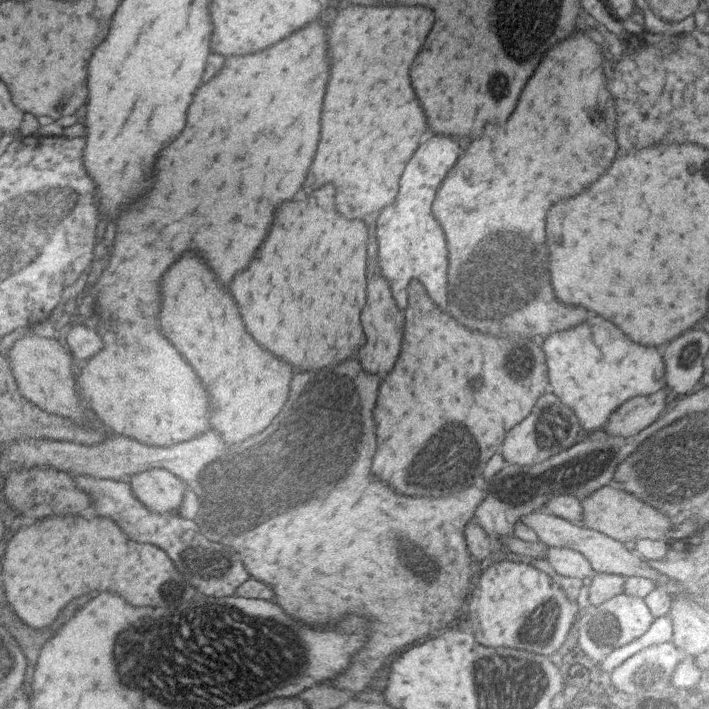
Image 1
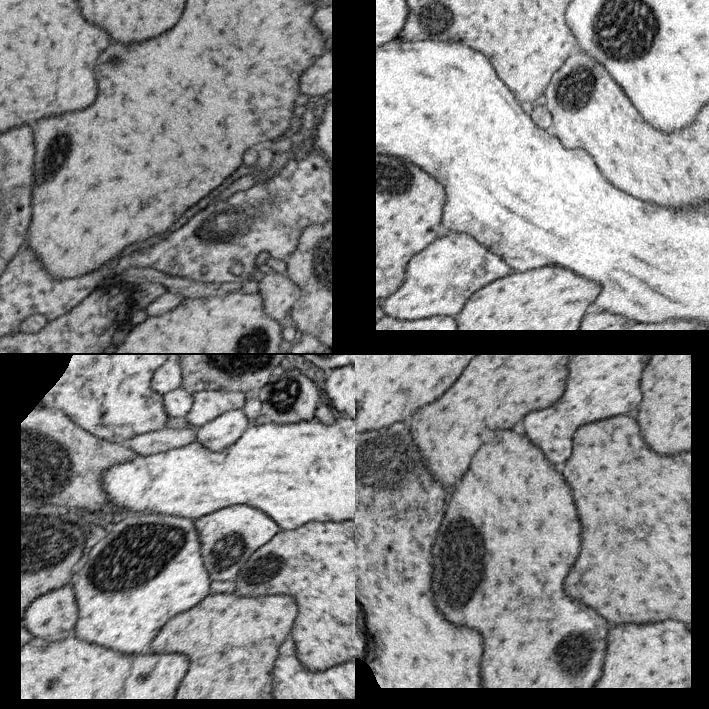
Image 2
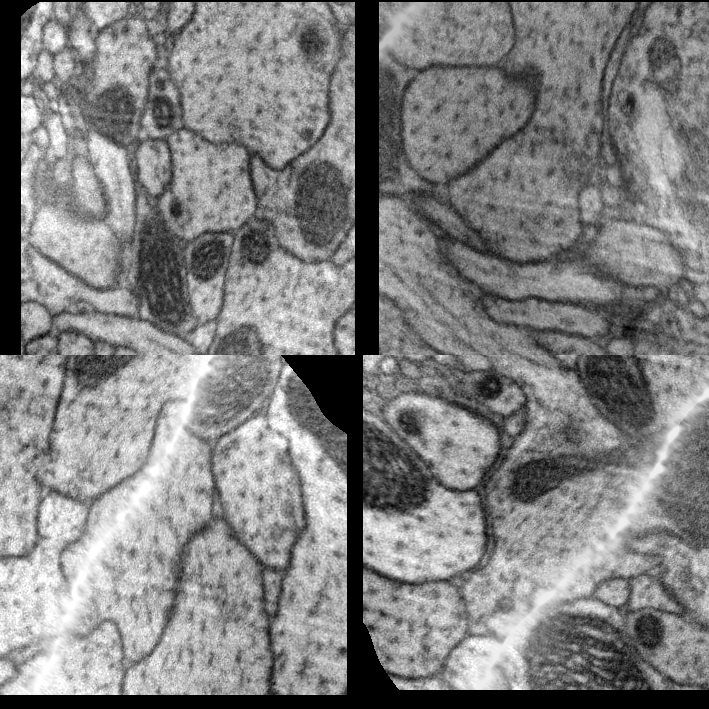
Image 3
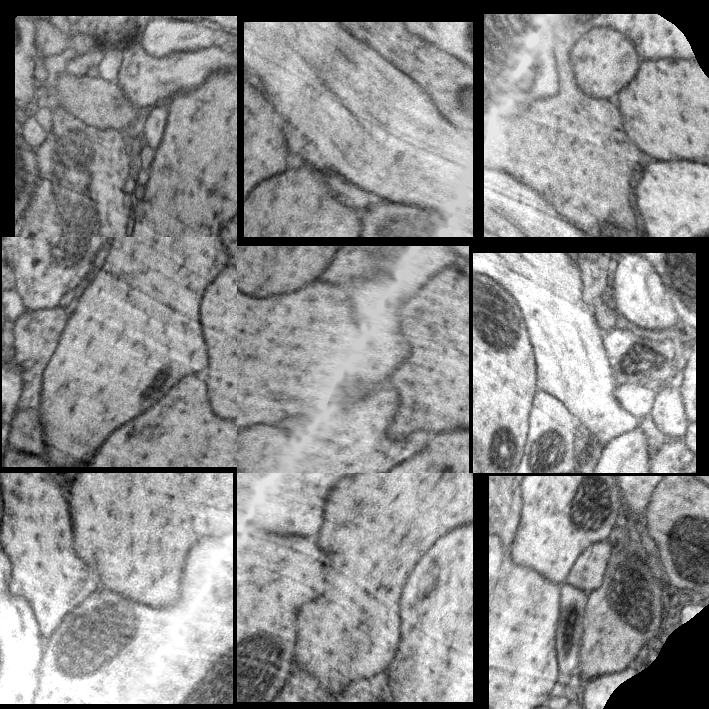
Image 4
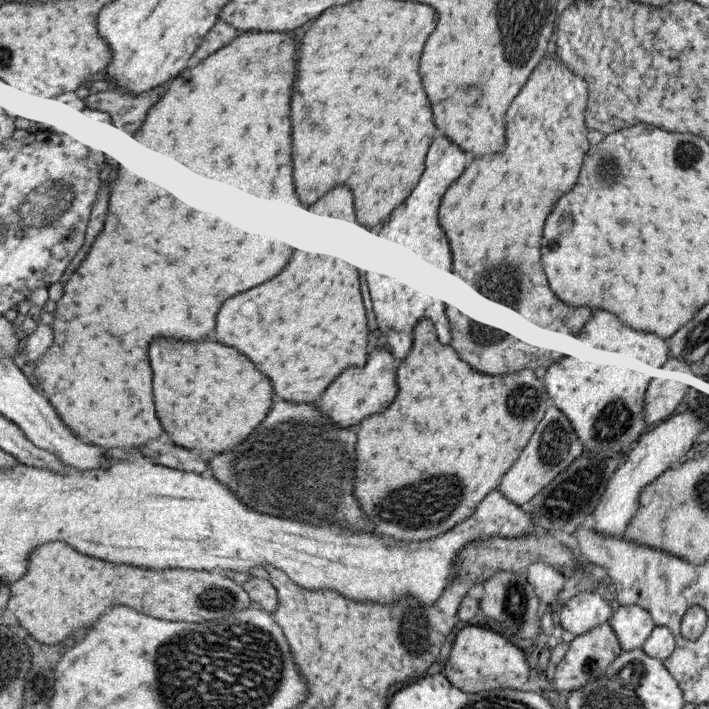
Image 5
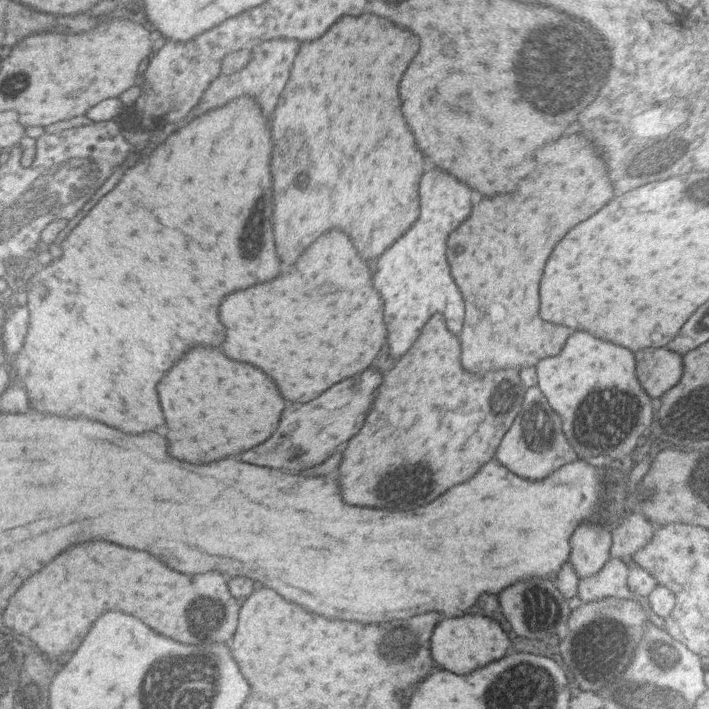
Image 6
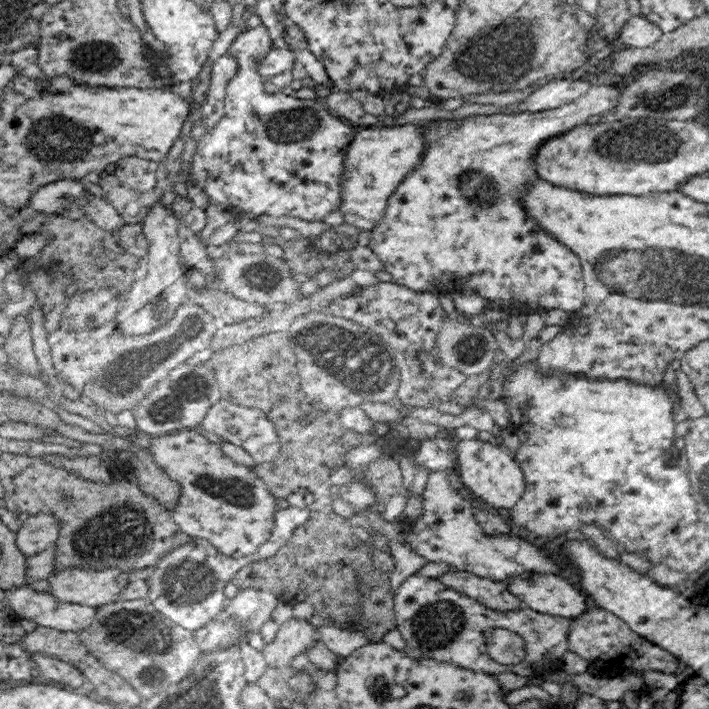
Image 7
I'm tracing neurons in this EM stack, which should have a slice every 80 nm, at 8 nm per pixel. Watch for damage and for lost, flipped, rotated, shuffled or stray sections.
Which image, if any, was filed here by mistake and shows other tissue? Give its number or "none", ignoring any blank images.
7

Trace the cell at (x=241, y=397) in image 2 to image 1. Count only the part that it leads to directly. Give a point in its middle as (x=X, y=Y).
(x=566, y=563)

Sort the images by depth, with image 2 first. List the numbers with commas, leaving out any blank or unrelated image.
2, 6, 4, 5, 3, 1

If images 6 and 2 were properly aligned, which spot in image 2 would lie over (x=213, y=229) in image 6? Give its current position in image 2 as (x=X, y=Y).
(x=87, y=176)

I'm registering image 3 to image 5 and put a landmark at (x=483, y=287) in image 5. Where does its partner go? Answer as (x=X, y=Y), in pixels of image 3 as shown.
(x=329, y=214)

